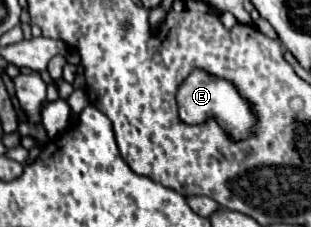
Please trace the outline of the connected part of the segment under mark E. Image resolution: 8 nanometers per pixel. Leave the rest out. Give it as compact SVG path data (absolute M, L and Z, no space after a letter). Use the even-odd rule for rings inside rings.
M192 70L188 78L178 86L176 90L176 102L178 102L178 118L184 124L204 124L206 120L216 120L222 130L226 130L228 138L232 140L246 140L254 134L254 128L258 124L254 104L250 104L246 98L238 94L238 88L224 78L216 78L204 70Z

